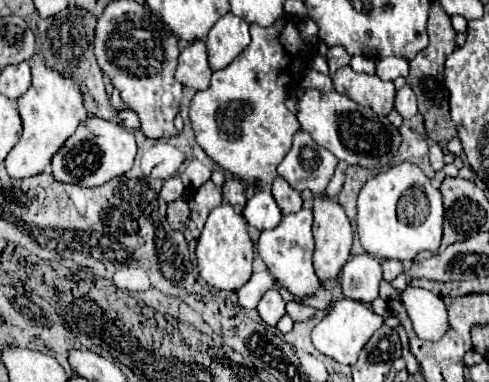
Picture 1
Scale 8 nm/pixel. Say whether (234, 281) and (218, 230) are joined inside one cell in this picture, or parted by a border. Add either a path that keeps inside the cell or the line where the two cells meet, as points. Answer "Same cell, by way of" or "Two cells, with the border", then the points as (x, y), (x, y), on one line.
Same cell, by way of (238, 254)

